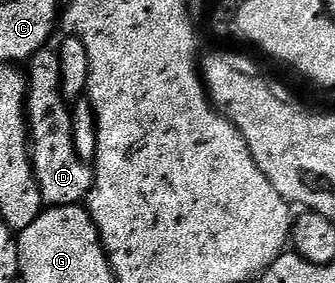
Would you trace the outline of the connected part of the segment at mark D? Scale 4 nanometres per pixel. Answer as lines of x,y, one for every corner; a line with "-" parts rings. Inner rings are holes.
53,47
38,51
27,63
27,96
25,116
29,122
29,155
33,159
35,179
39,183
42,202
50,205
79,205
88,198
93,190
94,166
89,165
77,154
77,145
73,142
73,117
69,114
70,102
66,101
61,90
60,55

